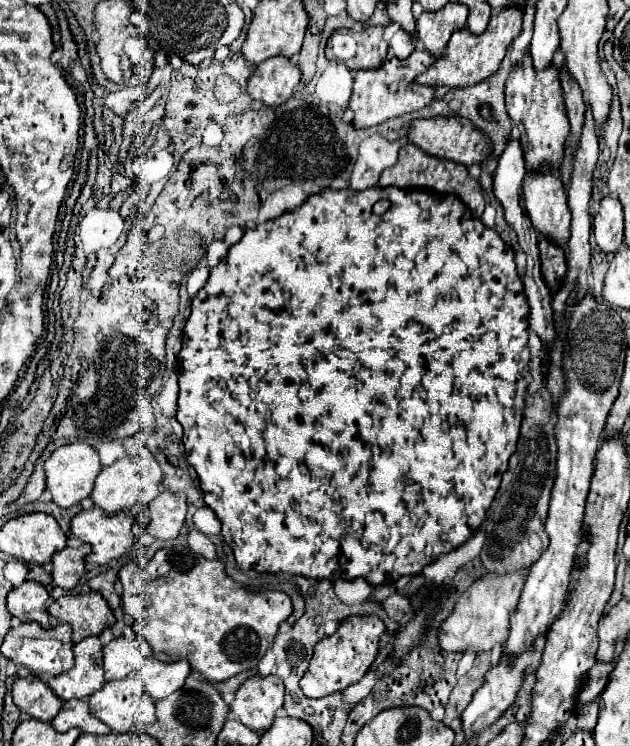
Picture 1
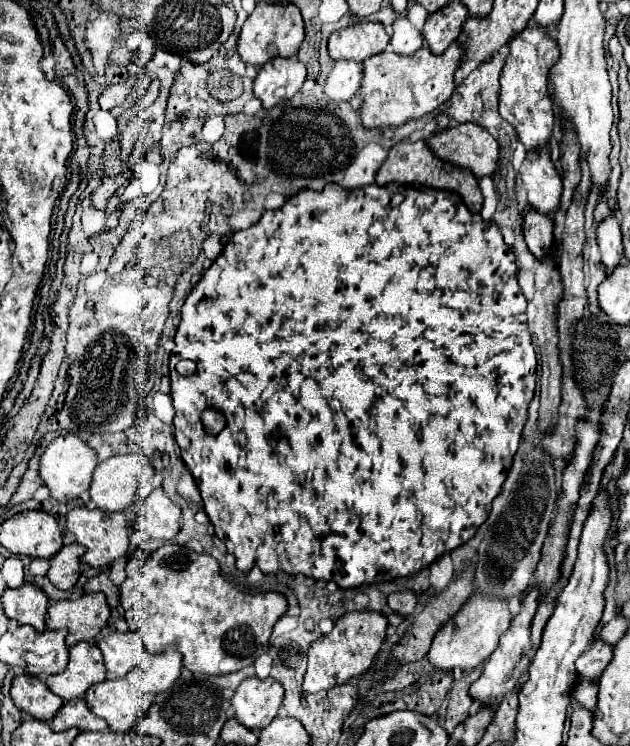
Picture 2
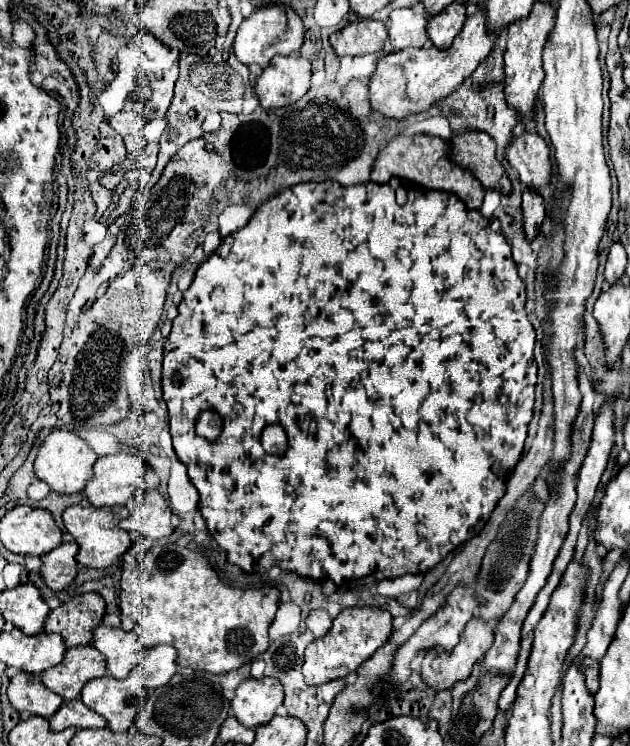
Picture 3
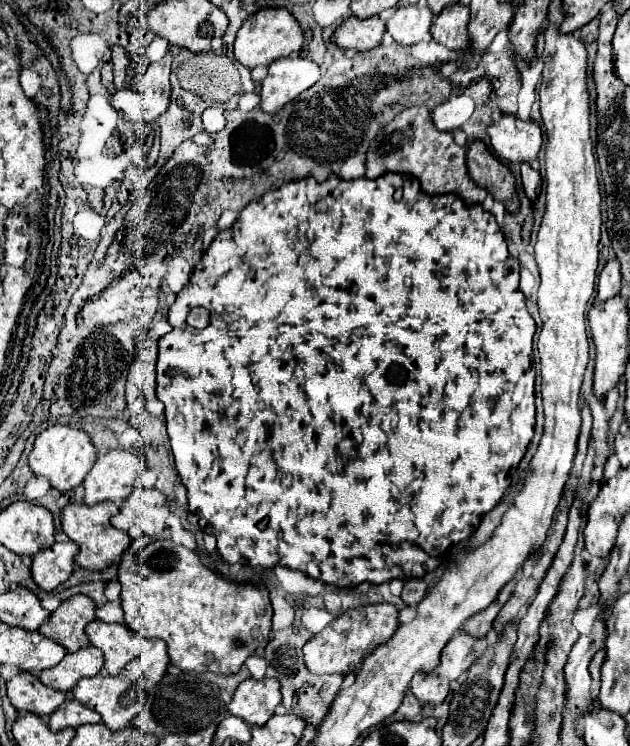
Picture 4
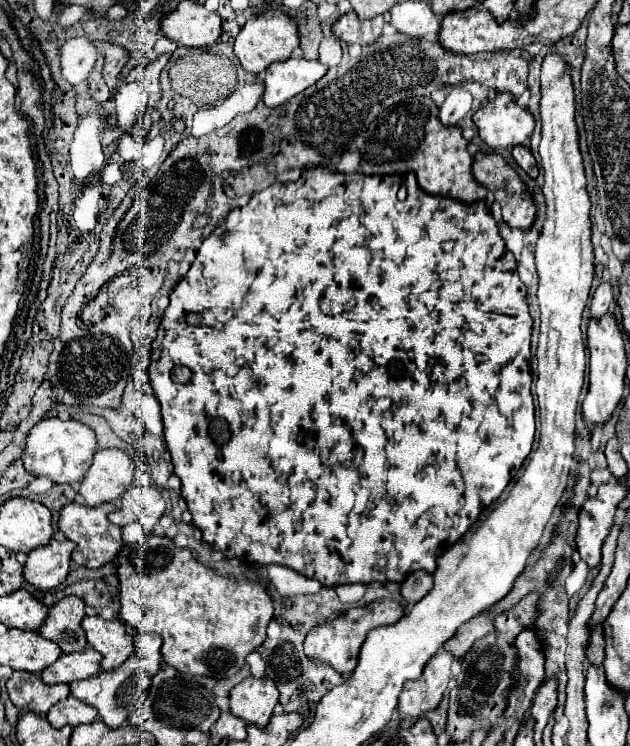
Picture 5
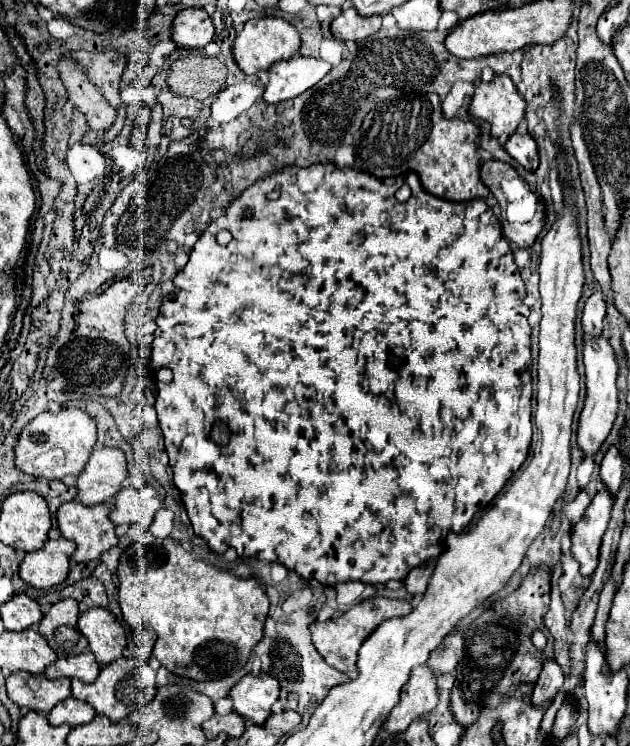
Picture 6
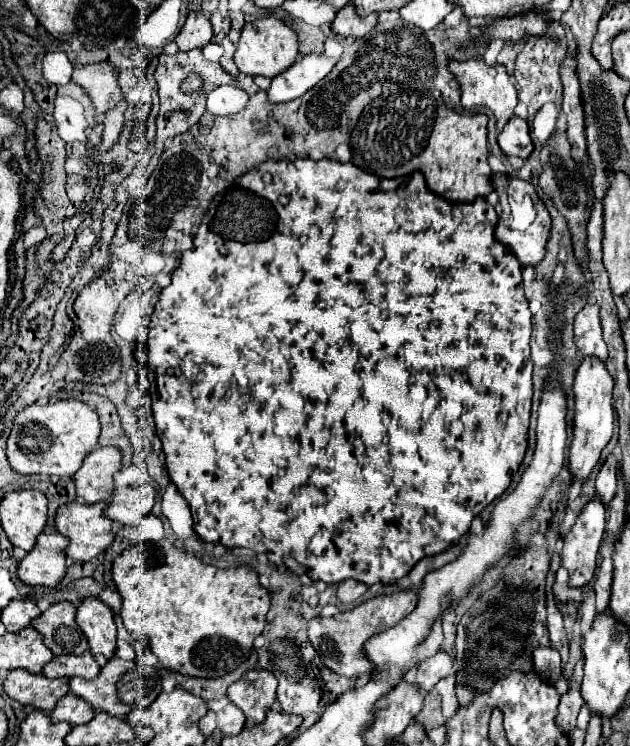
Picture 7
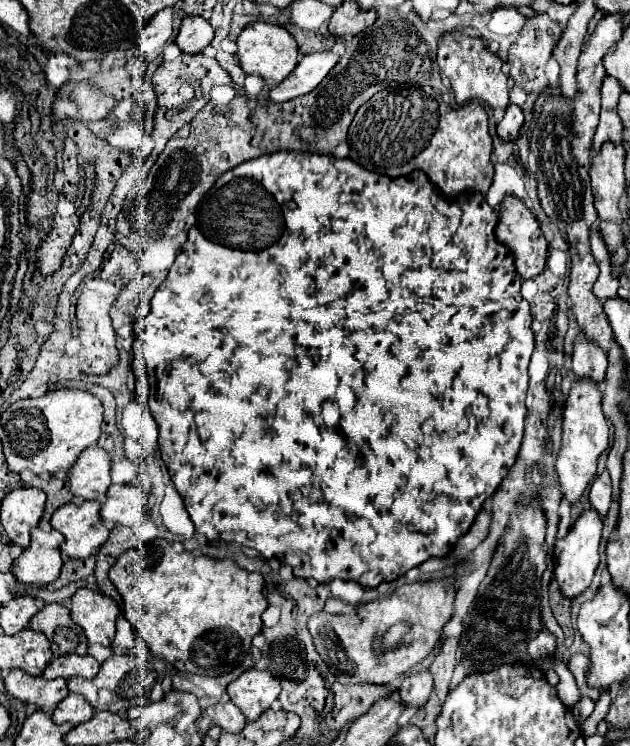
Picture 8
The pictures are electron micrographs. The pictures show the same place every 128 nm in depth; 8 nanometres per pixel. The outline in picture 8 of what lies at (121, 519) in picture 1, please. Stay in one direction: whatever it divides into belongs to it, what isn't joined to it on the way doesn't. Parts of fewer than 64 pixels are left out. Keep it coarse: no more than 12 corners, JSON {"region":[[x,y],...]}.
{"region":[[100,502],[64,504],[52,528],[62,554],[86,558],[106,540]]}

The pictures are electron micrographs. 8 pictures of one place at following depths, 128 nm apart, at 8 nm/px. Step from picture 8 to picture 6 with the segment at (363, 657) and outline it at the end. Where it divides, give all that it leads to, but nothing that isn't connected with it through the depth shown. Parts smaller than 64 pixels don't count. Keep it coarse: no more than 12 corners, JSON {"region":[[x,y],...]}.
{"region":[[368,598],[326,622],[312,642],[332,668],[352,674],[358,648],[408,600]]}

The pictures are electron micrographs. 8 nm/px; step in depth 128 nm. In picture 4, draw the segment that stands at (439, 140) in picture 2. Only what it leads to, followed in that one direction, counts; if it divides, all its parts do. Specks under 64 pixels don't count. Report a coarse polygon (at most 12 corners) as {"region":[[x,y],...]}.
{"region":[[480,140],[468,144],[468,172],[508,212],[518,212],[516,180]]}

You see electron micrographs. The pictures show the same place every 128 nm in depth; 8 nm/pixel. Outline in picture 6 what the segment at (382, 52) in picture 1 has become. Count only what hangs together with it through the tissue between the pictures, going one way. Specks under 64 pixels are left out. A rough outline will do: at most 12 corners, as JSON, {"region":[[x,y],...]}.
{"region":[[354,8],[330,26],[336,38],[354,42],[380,28],[380,16],[364,18]]}

